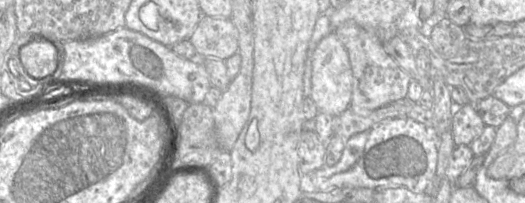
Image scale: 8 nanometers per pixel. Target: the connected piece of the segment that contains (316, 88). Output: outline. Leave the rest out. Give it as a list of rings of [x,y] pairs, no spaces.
[[[332,32],[320,40],[312,54],[311,94],[318,112],[335,117],[350,106],[352,71],[347,51]]]

